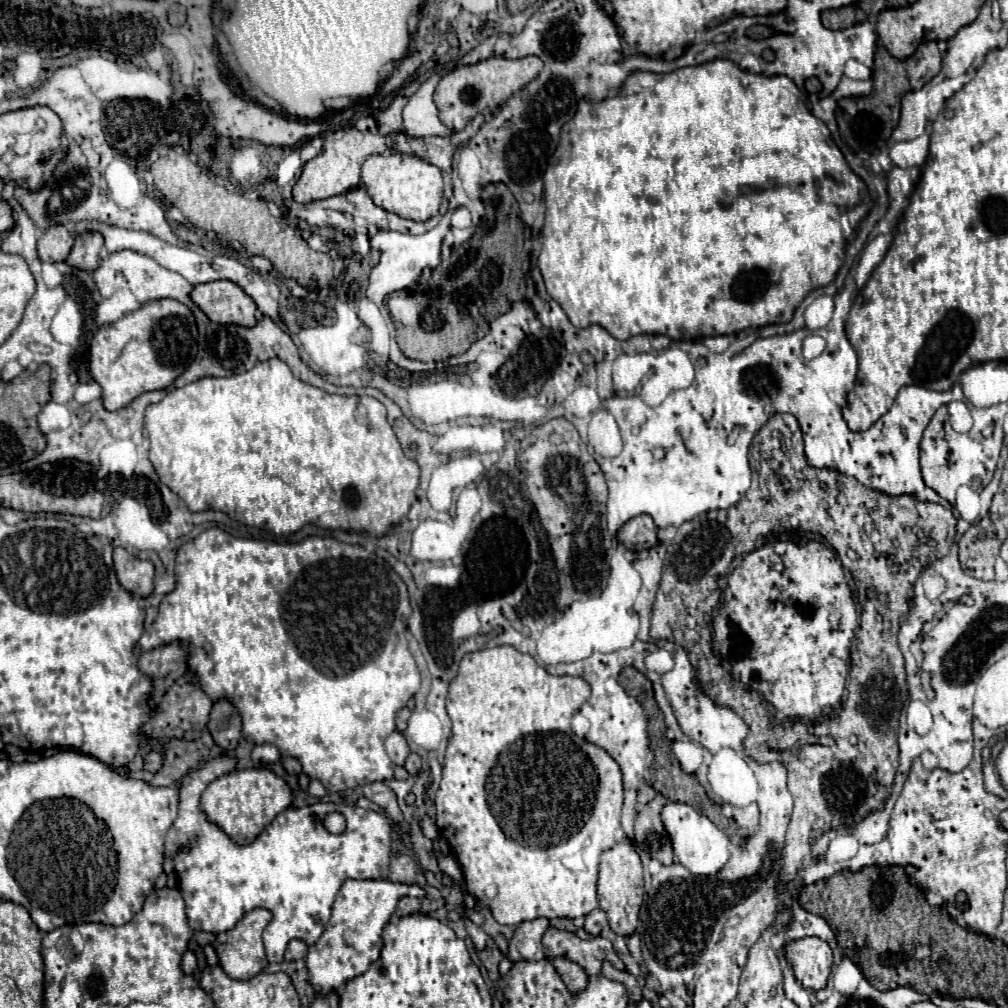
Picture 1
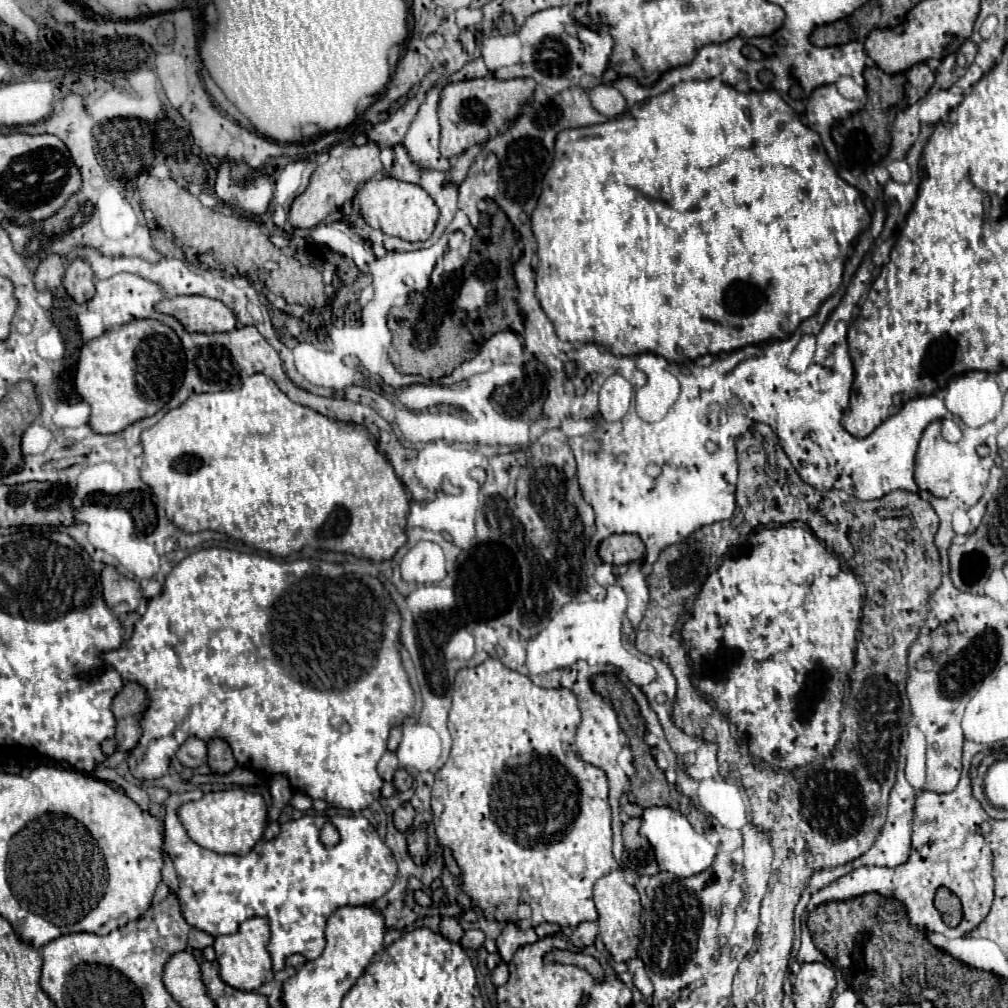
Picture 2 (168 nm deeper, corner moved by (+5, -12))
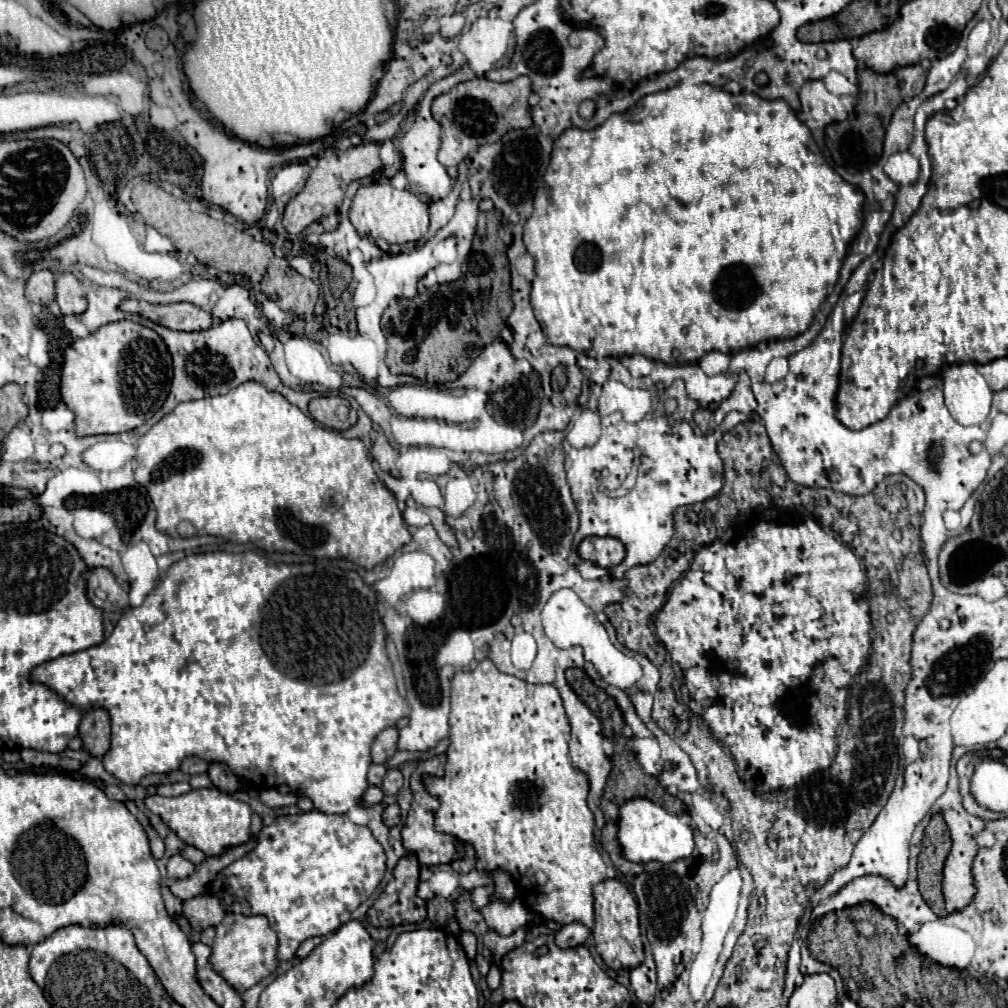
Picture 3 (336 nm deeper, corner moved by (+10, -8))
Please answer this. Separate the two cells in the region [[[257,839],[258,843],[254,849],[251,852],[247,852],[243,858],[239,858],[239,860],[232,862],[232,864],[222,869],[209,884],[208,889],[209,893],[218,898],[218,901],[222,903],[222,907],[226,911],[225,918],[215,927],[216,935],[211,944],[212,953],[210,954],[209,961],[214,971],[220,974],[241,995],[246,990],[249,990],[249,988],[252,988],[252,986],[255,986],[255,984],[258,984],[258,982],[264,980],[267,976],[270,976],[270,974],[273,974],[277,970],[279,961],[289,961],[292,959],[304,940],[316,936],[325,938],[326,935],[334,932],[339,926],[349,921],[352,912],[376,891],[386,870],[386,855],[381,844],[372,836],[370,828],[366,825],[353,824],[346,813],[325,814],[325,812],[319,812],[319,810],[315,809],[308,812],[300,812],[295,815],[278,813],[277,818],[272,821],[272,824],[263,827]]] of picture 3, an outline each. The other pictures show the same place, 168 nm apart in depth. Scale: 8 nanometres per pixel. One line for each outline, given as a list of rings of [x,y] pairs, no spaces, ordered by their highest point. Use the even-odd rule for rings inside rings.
[[[315,809],[308,812],[300,812],[295,815],[278,813],[277,818],[272,821],[272,824],[263,827],[257,839],[258,843],[251,852],[247,852],[243,858],[232,862],[232,864],[222,869],[222,871],[216,875],[215,879],[209,884],[208,892],[218,898],[218,901],[222,903],[222,907],[224,907],[226,913],[245,914],[245,916],[265,916],[272,930],[274,930],[278,936],[277,957],[279,961],[289,961],[292,959],[304,940],[316,936],[325,938],[326,935],[334,932],[339,926],[349,921],[352,912],[376,891],[376,888],[385,875],[387,858],[381,844],[374,839],[368,826],[353,824],[346,813],[325,814],[325,812],[319,812],[319,810]]]
[[[226,913],[218,924],[216,935],[211,944],[210,964],[238,994],[243,994],[277,970],[278,936],[272,930],[265,916]]]

